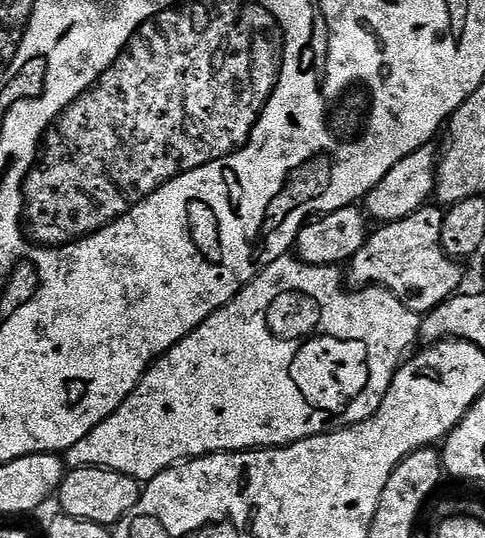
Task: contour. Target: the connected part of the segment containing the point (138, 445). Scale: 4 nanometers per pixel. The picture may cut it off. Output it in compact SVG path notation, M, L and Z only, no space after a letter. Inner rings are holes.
M286 256L266 266L227 305L207 316L207 320L203 320L199 328L192 330L186 338L179 340L179 344L175 344L166 354L162 354L139 380L131 396L123 400L117 411L107 416L107 420L98 424L87 437L79 440L79 444L64 451L63 461L66 467L104 466L106 470L114 470L138 480L148 480L182 460L204 458L207 454L289 446L292 442L329 434L333 430L341 430L345 426L354 426L367 420L377 411L379 404L383 404L383 396L387 396L398 366L414 349L413 341L416 343L420 339L422 315L404 306L390 290L384 290L382 286L366 286L345 291L341 290L341 282L343 286L343 274L338 267L310 266L296 256Z

